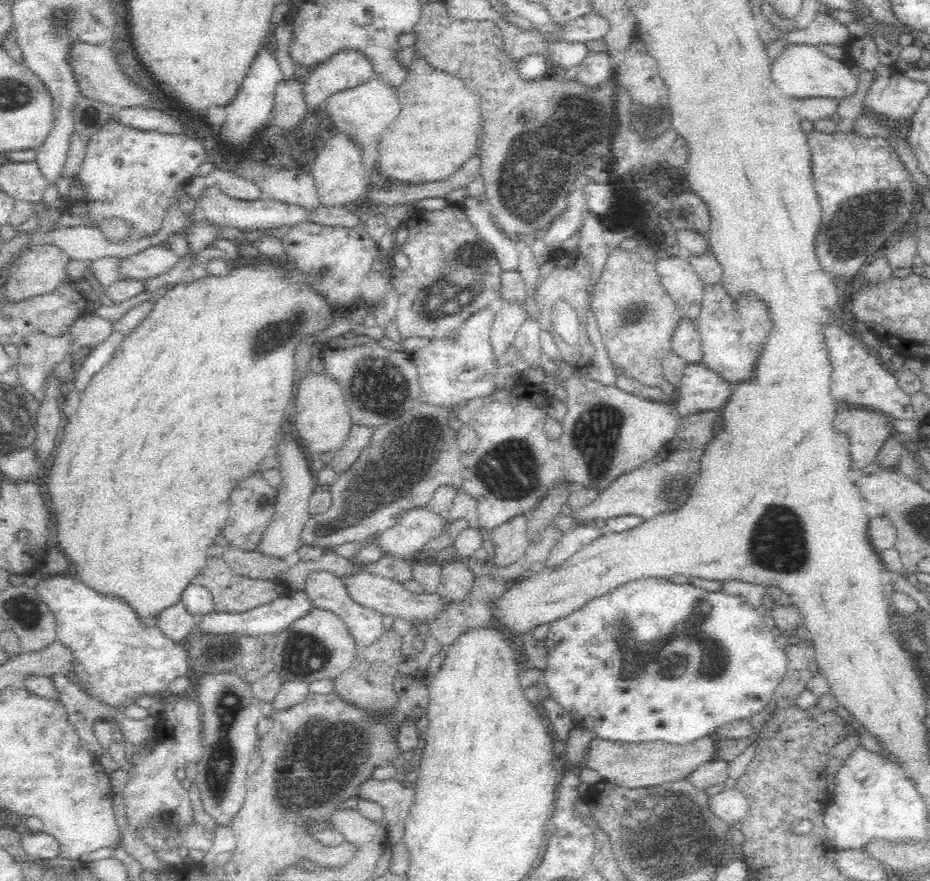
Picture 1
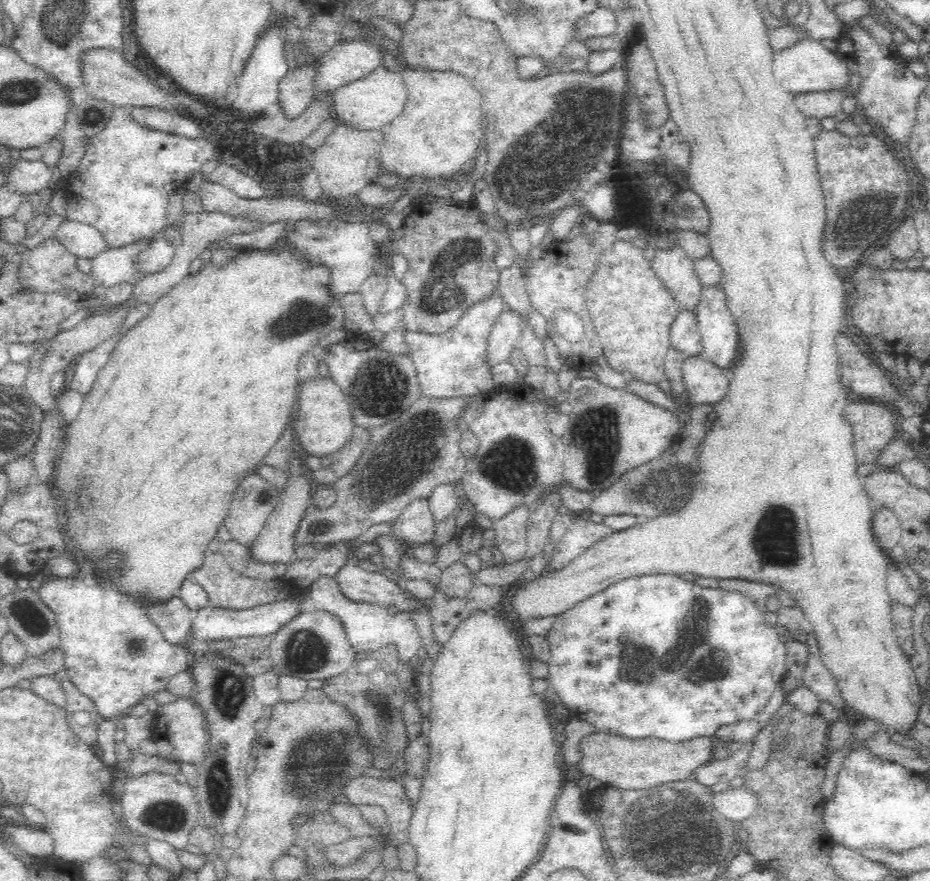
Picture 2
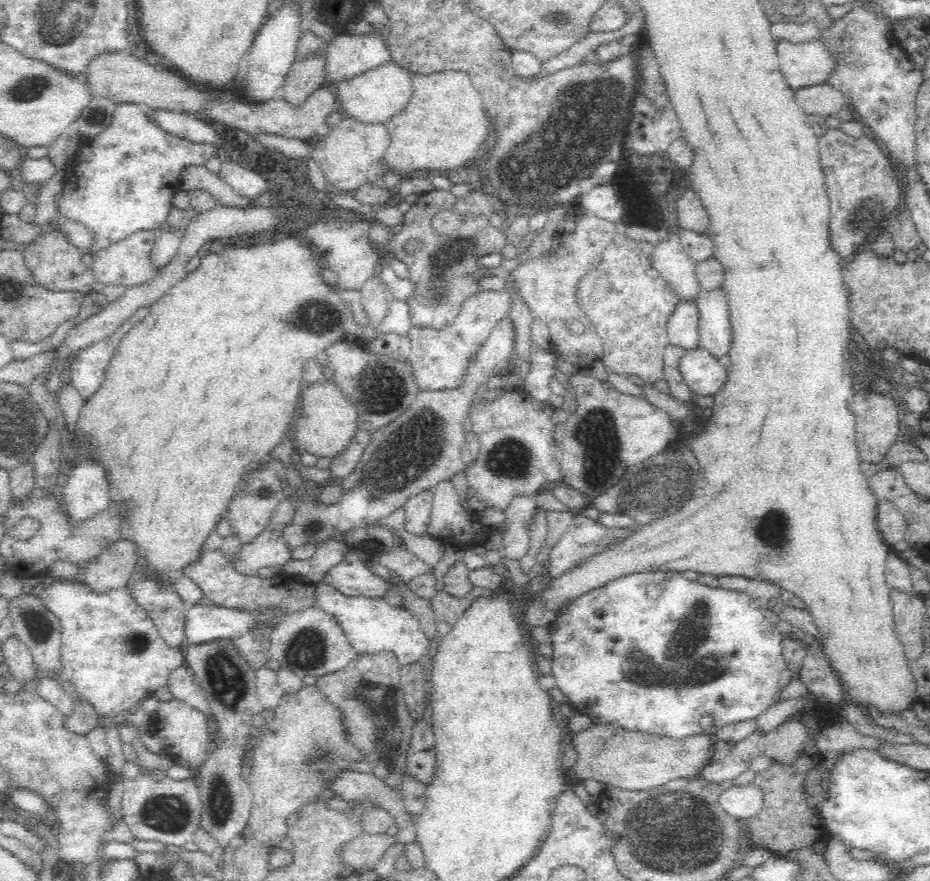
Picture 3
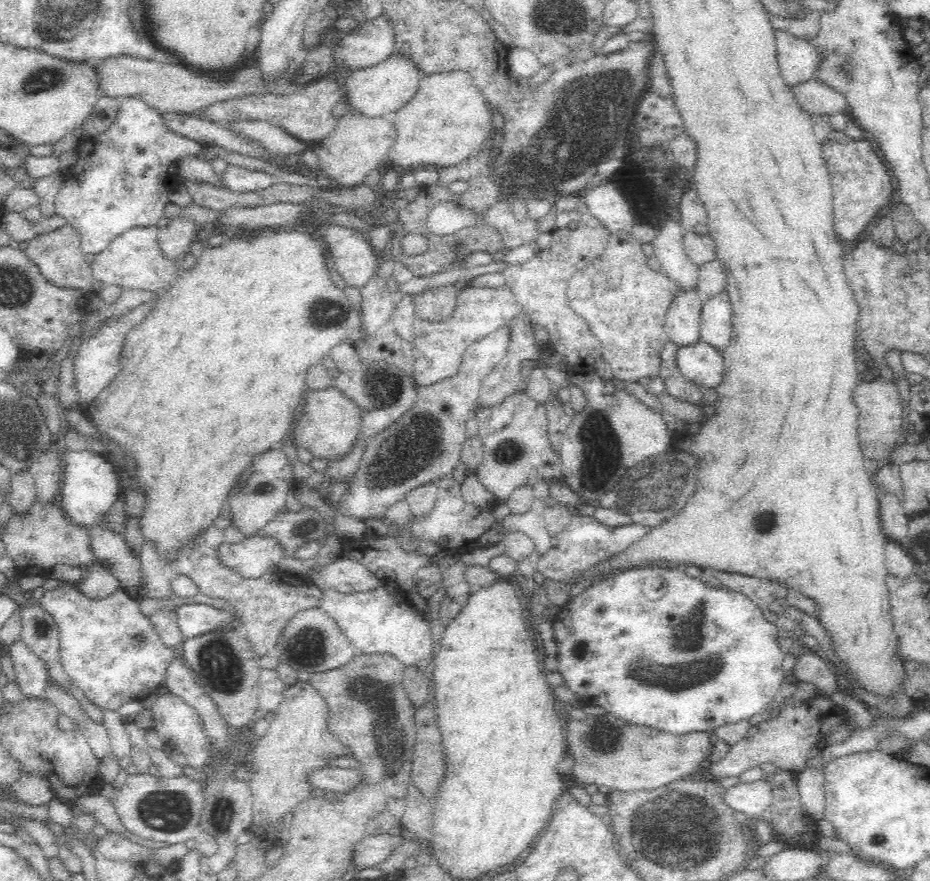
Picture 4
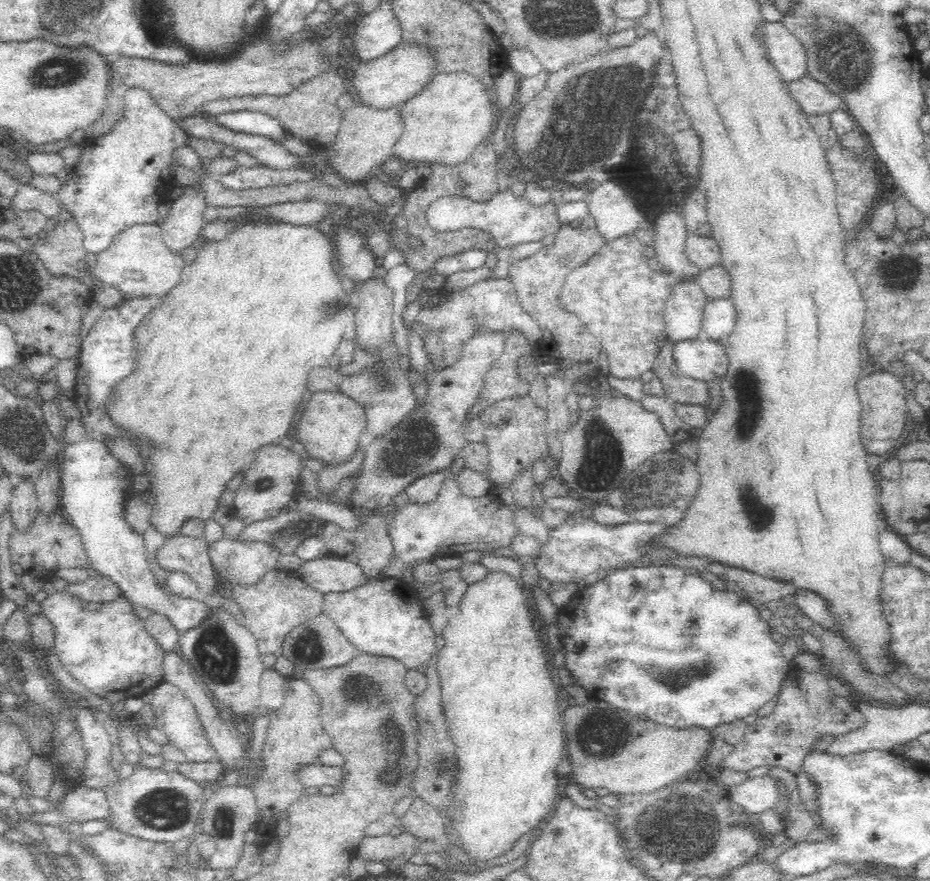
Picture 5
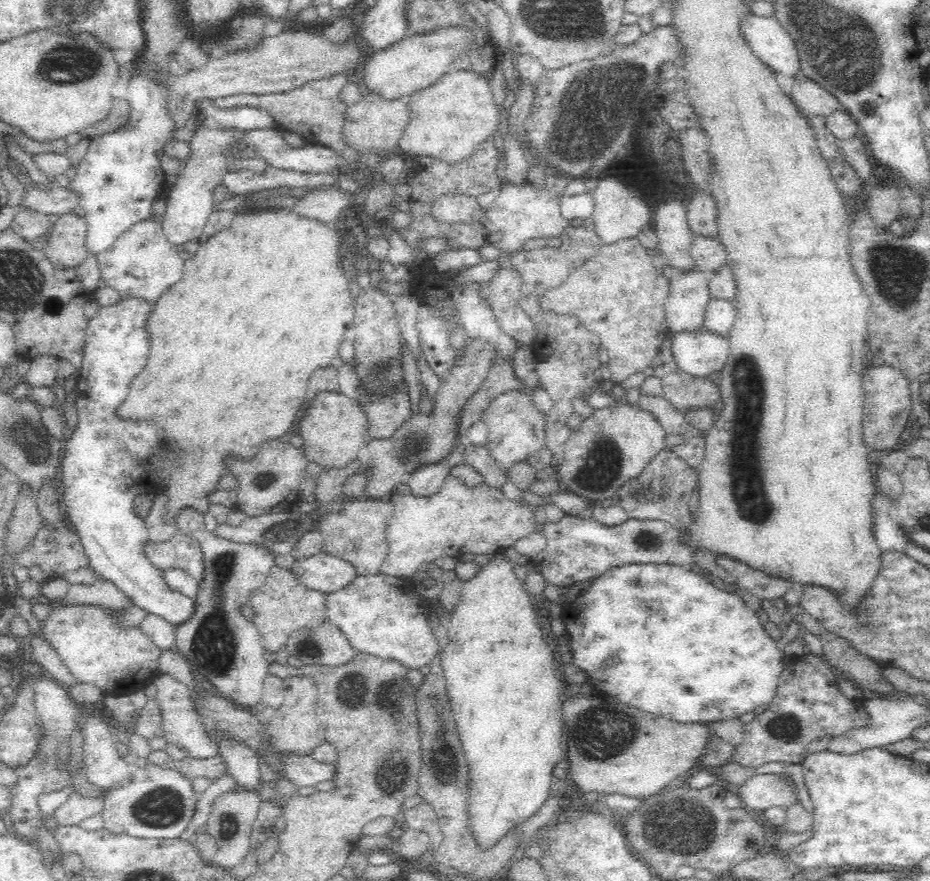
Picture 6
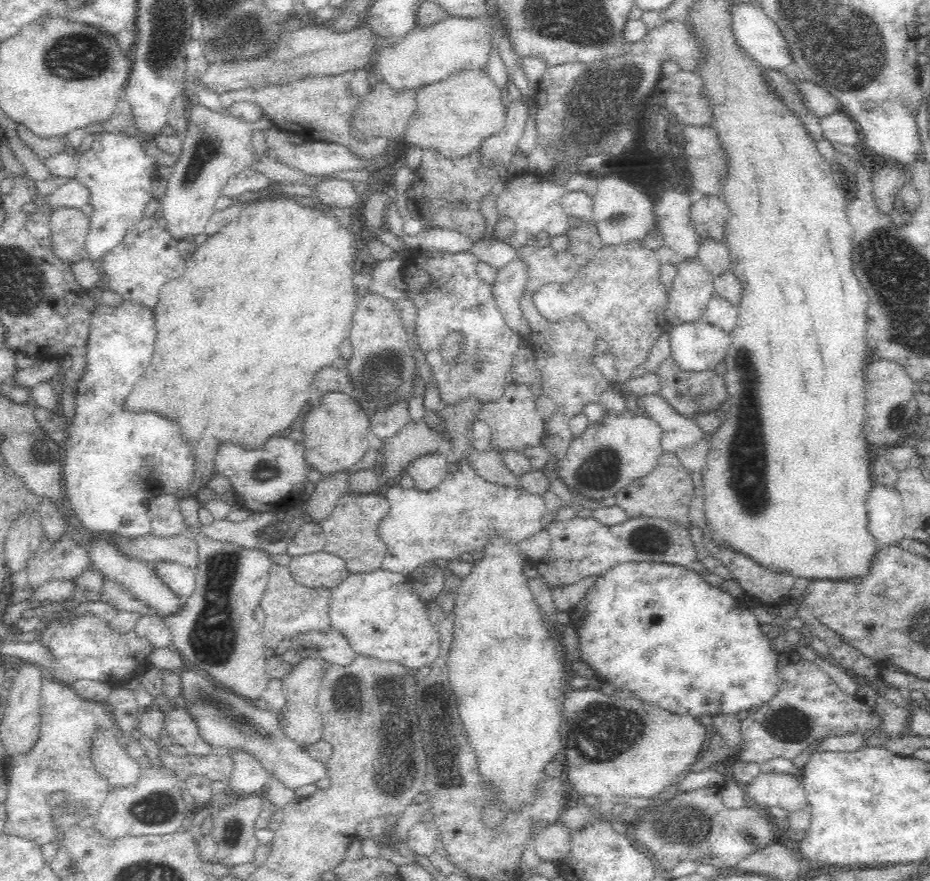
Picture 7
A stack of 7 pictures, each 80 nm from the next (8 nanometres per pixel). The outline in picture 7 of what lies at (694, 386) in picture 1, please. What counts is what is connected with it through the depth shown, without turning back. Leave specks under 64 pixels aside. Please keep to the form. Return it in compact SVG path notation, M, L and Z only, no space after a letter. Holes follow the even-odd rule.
M707 322L683 324L669 330L672 358L686 372L713 371L726 358L731 336Z

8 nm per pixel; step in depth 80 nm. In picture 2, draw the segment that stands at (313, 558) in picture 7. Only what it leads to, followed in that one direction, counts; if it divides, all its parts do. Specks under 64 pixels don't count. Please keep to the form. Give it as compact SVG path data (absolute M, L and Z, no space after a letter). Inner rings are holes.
M356 557L344 559L345 565L340 569L340 572L335 576L342 593L346 595L346 598L353 600L354 602L366 603L366 605L376 605L383 609L396 608L398 613L404 613L412 616L414 613L428 613L431 614L431 610L434 606L434 598L418 598L412 595L408 590L404 588L403 583L398 584L392 582L380 571L366 571L356 565Z

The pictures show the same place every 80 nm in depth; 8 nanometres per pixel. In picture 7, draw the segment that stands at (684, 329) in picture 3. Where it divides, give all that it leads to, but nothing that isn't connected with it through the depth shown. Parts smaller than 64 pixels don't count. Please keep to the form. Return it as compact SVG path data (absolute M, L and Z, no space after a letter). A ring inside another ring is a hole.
M677 265L665 308L670 328L704 322L706 306L714 292L713 277L702 265Z

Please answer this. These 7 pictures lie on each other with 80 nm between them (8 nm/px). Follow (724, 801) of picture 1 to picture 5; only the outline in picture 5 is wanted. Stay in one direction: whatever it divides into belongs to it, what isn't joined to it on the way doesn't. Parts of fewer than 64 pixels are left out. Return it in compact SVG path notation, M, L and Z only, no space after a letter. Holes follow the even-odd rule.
M767 774L748 778L732 788L728 788L726 796L730 804L734 803L736 808L742 808L743 812L750 814L752 822L754 822L764 810L774 806L778 791L776 791L774 779Z

